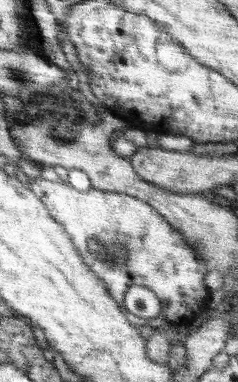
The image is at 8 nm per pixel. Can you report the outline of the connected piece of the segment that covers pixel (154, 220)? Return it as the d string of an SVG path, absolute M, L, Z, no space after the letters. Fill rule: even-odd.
M41 176L30 179L28 185L30 185L30 190L34 191L34 194L45 203L49 214L61 224L66 233L70 234L74 246L77 247L78 253L82 256L82 261L86 262L86 265L90 266L90 269L94 270L94 273L98 274L98 277L102 278L106 286L110 286L110 290L112 290L110 295L116 299L118 305L124 308L124 295L130 286L139 284L155 292L156 296L160 299L160 313L155 318L145 320L136 318L125 310L126 317L130 321L139 322L140 324L157 329L158 327L168 327L170 325L196 323L207 315L209 306L216 296L204 284L204 278L208 273L206 262L194 252L194 248L186 242L186 238L156 208L150 206L150 203L128 194L101 191L94 187L90 188L90 190L79 191L76 187L70 185L70 183L62 181L52 182L43 179ZM94 237L104 245L104 249L108 249L112 253L126 251L128 253L128 256L126 256L126 266L112 267L110 264L106 266L102 260L98 260L89 250L89 242L90 240L94 240Z

